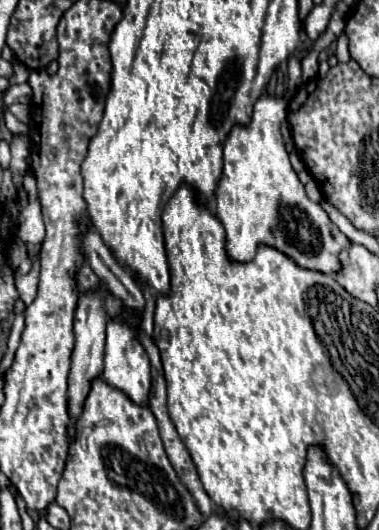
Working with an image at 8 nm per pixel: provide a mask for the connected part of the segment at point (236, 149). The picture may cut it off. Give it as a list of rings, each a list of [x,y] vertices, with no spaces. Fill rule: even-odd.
[[[261,96],[253,108],[251,124],[247,128],[235,126],[225,142],[223,148],[223,176],[217,184],[215,192],[215,214],[219,222],[225,228],[225,248],[227,256],[233,262],[251,262],[255,258],[255,252],[259,246],[271,246],[279,252],[283,252],[287,258],[297,262],[301,268],[319,270],[323,274],[337,274],[343,264],[339,264],[339,252],[343,248],[351,248],[349,238],[331,222],[327,212],[321,208],[321,204],[307,198],[303,184],[299,182],[295,170],[291,168],[283,136],[281,136],[281,124],[287,118],[287,100],[277,100],[275,96]]]

